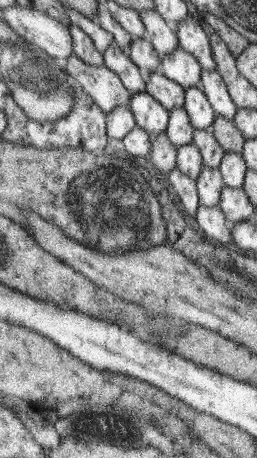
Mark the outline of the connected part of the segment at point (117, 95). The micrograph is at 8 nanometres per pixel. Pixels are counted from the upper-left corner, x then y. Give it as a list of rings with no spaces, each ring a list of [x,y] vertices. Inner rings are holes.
[[[75,54],[61,62],[63,71],[71,77],[72,82],[81,87],[107,114],[117,107],[129,107],[129,91],[123,86],[121,78],[105,64],[91,65]]]

